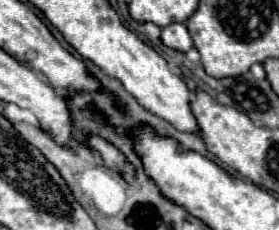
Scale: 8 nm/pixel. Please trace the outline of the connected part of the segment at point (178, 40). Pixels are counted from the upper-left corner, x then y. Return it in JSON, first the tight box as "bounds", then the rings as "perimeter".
{"bounds":[161,23,193,51],"perimeter":[[[171,23],[167,27],[161,29],[161,41],[169,47],[169,49],[175,49],[175,51],[189,51],[193,47],[193,39],[187,31],[187,27],[183,23]]]}

